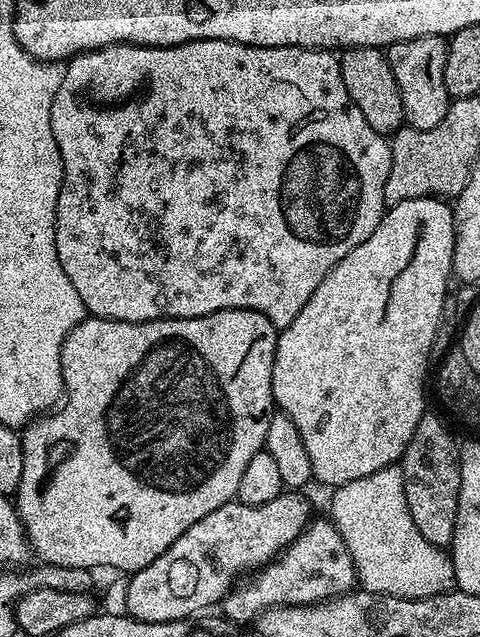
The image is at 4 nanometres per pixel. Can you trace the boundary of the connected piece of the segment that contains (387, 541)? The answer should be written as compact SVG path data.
M403 467L383 468L374 474L366 474L366 478L346 482L342 487L335 489L331 496L330 519L335 524L338 534L342 534L346 550L350 550L350 558L356 567L358 584L363 591L417 600L437 596L456 588L456 575L451 555L445 549L436 548L430 542L426 542L426 538L418 534L414 518L410 518L410 506L406 506Z

